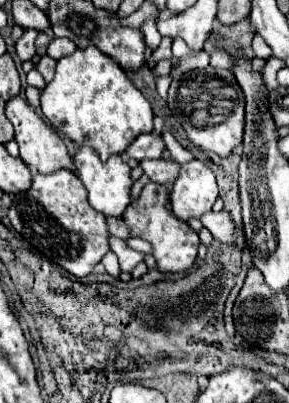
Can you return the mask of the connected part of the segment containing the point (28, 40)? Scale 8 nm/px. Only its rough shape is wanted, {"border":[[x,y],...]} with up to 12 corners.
{"border":[[25,30],[17,40],[21,62],[35,56],[35,38],[39,30]]}

